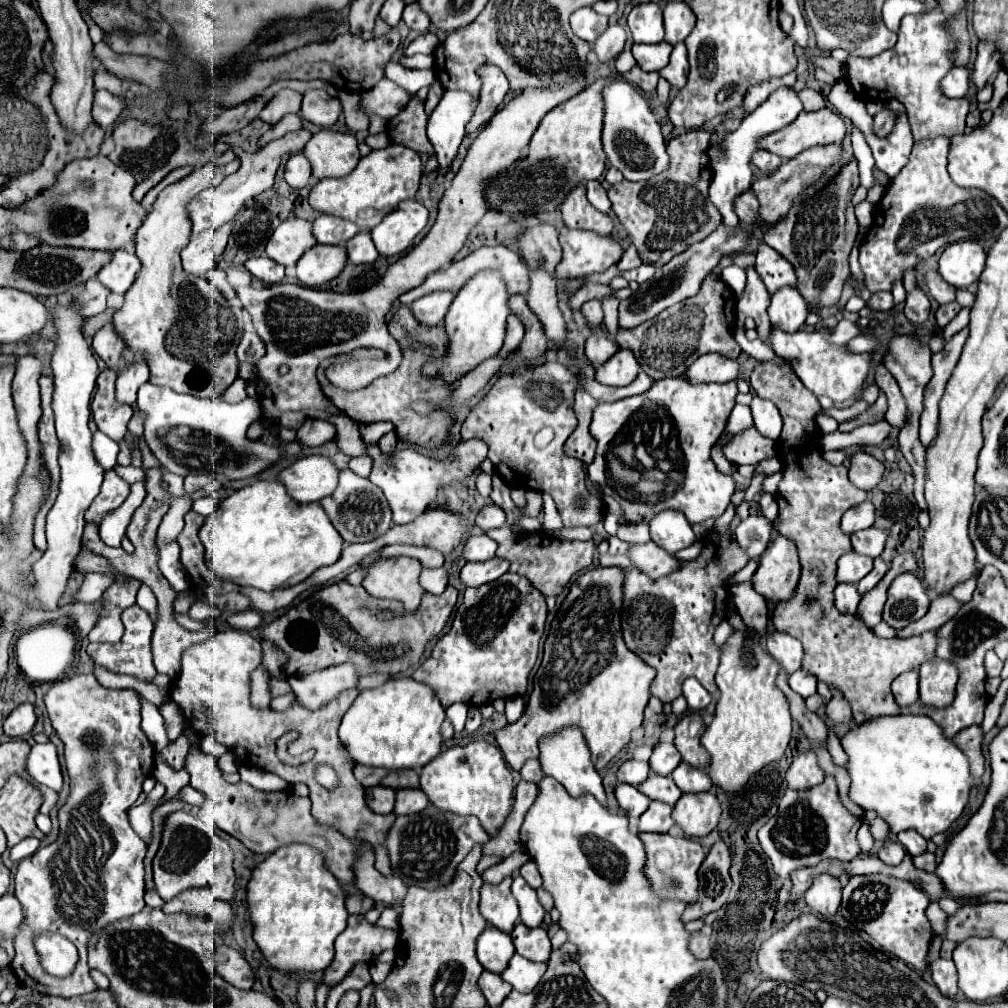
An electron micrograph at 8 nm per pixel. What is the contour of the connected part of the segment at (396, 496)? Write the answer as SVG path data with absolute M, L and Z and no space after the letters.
M462 440L458 444L454 444L452 456L446 460L436 460L430 458L426 454L420 454L416 450L396 450L394 454L384 454L380 452L380 448L376 444L368 444L364 442L366 454L374 460L372 472L370 472L370 482L374 482L376 486L382 488L392 514L394 514L394 524L408 524L414 522L424 510L428 510L428 506L432 506L438 498L438 490L442 486L450 486L450 484L464 484L466 478L470 478L480 464L486 460L486 444L478 442L478 440Z

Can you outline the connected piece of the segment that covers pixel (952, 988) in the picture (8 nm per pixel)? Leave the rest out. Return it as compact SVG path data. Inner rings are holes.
M938 958L936 962L930 964L930 970L932 970L932 980L938 986L938 990L944 996L954 998L958 994L958 974L956 974L954 962Z

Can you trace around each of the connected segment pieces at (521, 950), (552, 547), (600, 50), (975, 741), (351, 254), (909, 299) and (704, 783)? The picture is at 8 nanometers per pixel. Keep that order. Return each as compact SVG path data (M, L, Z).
M522 922L512 932L516 952L532 962L546 962L550 956L550 938L542 928L528 928Z
M508 526L490 530L486 534L500 544L496 556L504 556L506 560L510 560L510 570L526 576L532 582L532 586L538 588L544 596L558 596L574 574L578 574L580 570L584 570L592 564L592 554L596 548L594 542L580 542L580 540L558 542L544 532L524 534L520 538L514 538Z
M612 24L606 28L606 32L594 42L592 50L596 52L598 60L600 62L608 62L608 60L614 60L622 48L624 48L624 42L626 42L626 32L620 24Z
M980 726L960 730L952 742L968 756L970 760L970 774L980 778L984 774L984 756L982 756L982 730Z
M358 232L352 240L346 244L348 258L354 264L372 264L380 254L370 238L370 232Z
M906 272L904 276L904 288L906 290L906 300L904 306L904 314L908 316L908 320L912 322L924 322L930 314L930 300L926 298L926 294L918 288L916 284L916 274L914 272Z
M680 762L678 768L672 772L672 778L676 782L676 786L684 792L684 794L698 794L698 792L708 792L712 788L712 780L710 776L700 770L700 768L692 768L686 762Z

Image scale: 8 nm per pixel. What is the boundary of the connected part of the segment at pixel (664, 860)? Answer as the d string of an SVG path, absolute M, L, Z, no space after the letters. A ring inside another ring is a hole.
M640 832L638 834L644 848L646 848L646 864L644 874L650 882L650 888L656 896L666 900L680 900L686 904L694 904L698 900L698 868L706 856L704 848L682 836L670 836L670 834L650 834Z

